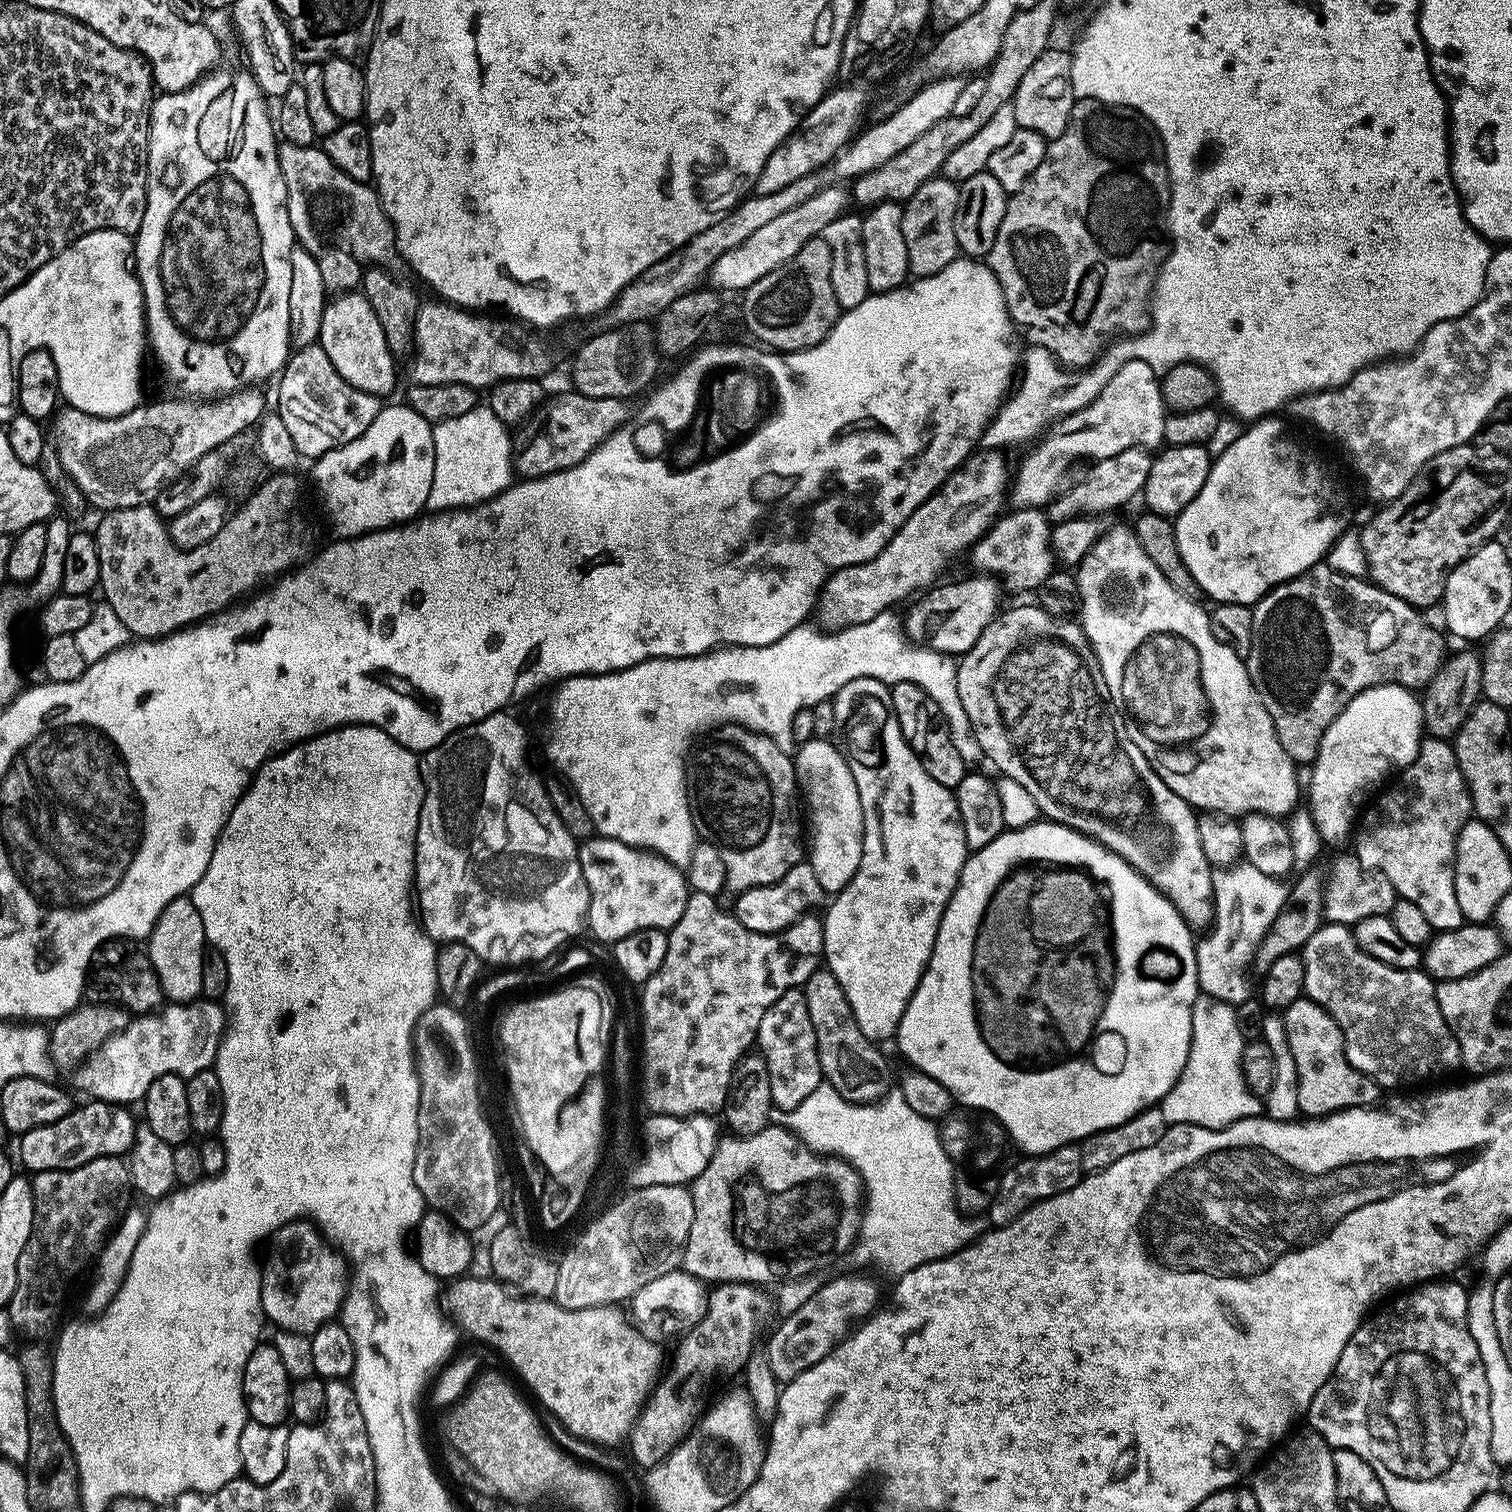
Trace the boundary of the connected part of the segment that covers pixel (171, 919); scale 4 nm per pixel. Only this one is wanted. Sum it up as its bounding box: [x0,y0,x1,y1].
[146,895,206,1004]

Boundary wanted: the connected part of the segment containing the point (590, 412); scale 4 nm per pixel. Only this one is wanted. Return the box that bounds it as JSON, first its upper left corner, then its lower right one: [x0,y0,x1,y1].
[514,390,629,480]

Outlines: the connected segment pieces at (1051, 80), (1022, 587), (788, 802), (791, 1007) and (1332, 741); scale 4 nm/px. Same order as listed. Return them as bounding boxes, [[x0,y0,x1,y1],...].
[[1011,46,1073,142],[971,508,1054,593],[686,724,806,894],[760,988,822,1112],[1308,684,1424,846]]

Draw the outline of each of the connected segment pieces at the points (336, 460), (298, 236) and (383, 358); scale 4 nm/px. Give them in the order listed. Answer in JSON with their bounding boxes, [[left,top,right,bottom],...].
[[312,403,436,538],[279,143,397,266],[318,291,397,398]]

